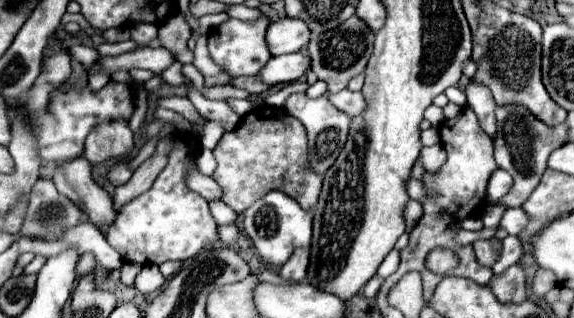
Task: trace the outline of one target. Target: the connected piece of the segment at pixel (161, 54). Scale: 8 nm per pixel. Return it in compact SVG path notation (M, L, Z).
M146 46L146 48L136 48L120 56L104 56L104 58L98 58L98 62L104 66L108 74L112 74L118 68L124 68L124 70L144 68L154 74L162 74L166 68L170 68L176 62L176 56L166 48Z

